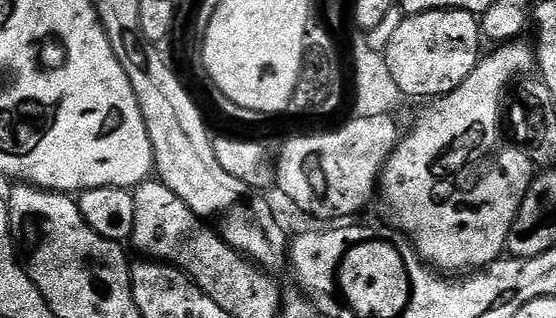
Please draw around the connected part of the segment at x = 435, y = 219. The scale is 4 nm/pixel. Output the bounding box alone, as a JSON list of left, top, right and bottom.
[379,42,535,274]

